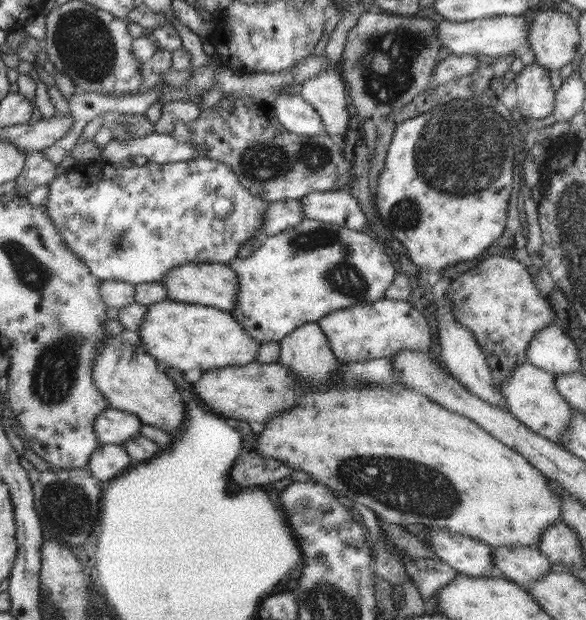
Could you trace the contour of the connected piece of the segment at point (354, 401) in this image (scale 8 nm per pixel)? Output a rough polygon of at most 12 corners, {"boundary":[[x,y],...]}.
{"boundary":[[317,322],[279,341],[307,391],[258,454],[384,524],[530,547],[552,481],[404,386],[328,383]]}

